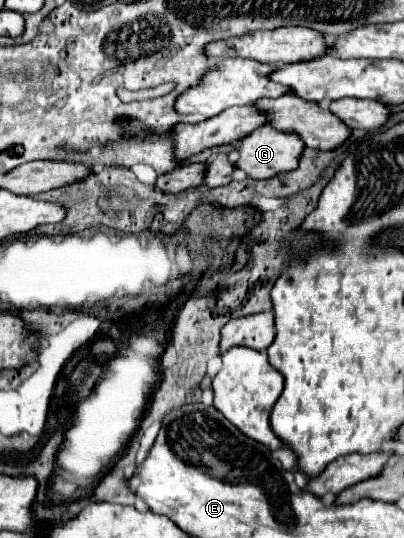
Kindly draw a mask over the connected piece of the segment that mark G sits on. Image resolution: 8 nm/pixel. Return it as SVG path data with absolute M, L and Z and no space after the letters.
M265 126L253 132L253 136L249 136L247 140L239 142L237 146L239 160L235 162L235 166L245 170L251 178L273 178L281 172L295 170L299 166L303 150L305 150L305 142L295 132L283 132L273 126Z

